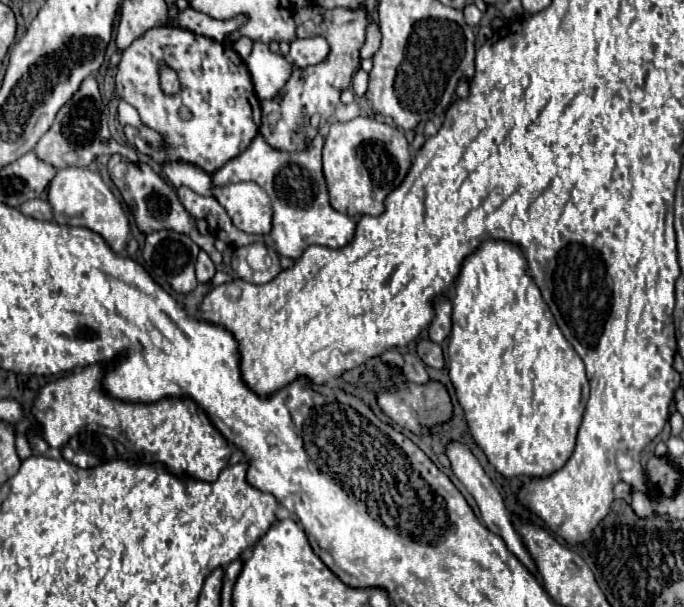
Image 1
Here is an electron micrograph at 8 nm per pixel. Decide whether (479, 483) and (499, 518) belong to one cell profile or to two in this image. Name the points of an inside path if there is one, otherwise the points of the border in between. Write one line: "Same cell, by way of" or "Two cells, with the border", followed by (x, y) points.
Same cell, by way of (489, 501)

